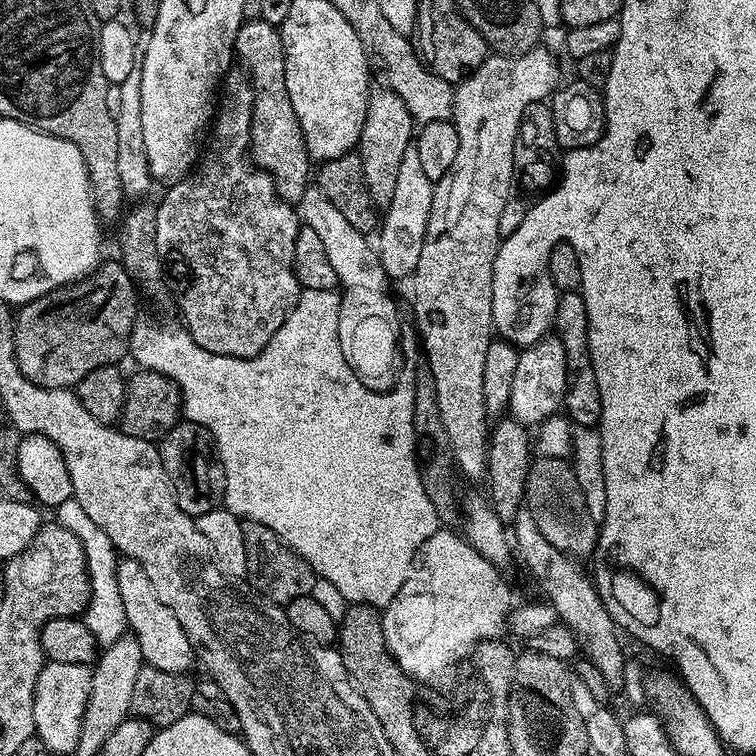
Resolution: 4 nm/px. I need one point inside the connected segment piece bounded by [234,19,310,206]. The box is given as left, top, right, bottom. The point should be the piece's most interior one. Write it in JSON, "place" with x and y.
{"place":[277,145]}

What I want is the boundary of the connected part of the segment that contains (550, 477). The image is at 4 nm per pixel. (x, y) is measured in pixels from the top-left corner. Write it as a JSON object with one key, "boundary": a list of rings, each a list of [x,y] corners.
{"boundary":[[[544,462],[539,466],[533,467],[528,474],[528,491],[526,493],[527,503],[530,505],[532,516],[536,520],[538,530],[542,530],[542,534],[554,546],[558,546],[558,550],[562,550],[570,557],[584,558],[591,557],[596,550],[596,537],[598,535],[598,524],[590,518],[590,514],[584,505],[584,495],[578,486],[578,478],[571,467],[565,466],[560,462]]]}

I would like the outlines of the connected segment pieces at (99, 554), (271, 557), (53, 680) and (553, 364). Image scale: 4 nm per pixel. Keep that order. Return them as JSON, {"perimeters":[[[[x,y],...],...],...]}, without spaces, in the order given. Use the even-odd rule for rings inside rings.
{"perimeters":[[[[75,498],[62,502],[54,510],[55,523],[61,524],[66,530],[70,530],[80,539],[80,545],[86,558],[88,567],[88,581],[90,582],[90,594],[88,606],[82,613],[82,621],[88,630],[89,636],[97,645],[107,646],[113,644],[118,637],[125,635],[128,619],[122,610],[122,598],[118,598],[118,582],[116,581],[116,565],[118,553],[116,547],[106,538],[106,530],[97,526],[90,514],[82,510],[82,506]]],[[[245,519],[242,523],[242,542],[246,542],[246,577],[253,592],[269,600],[271,604],[286,606],[294,598],[312,595],[312,587],[318,579],[307,562],[293,548],[286,546],[270,526]]],[[[45,663],[34,686],[35,739],[58,754],[75,753],[82,718],[86,714],[86,702],[90,698],[91,681],[92,668],[89,665]]],[[[545,334],[538,342],[523,349],[518,358],[518,367],[514,373],[514,387],[510,390],[511,419],[522,422],[525,426],[538,426],[543,420],[557,415],[564,403],[564,391],[568,381],[568,363],[566,350],[554,334]]]]}

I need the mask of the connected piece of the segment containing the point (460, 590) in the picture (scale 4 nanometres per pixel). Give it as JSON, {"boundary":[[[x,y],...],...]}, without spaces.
{"boundary":[[[438,530],[416,551],[412,573],[402,582],[396,597],[389,602],[380,618],[382,634],[388,652],[396,659],[405,676],[424,684],[436,684],[451,674],[452,668],[467,661],[481,641],[503,637],[508,623],[508,614],[514,607],[512,592],[500,577],[501,569],[482,556],[454,530]]]}

